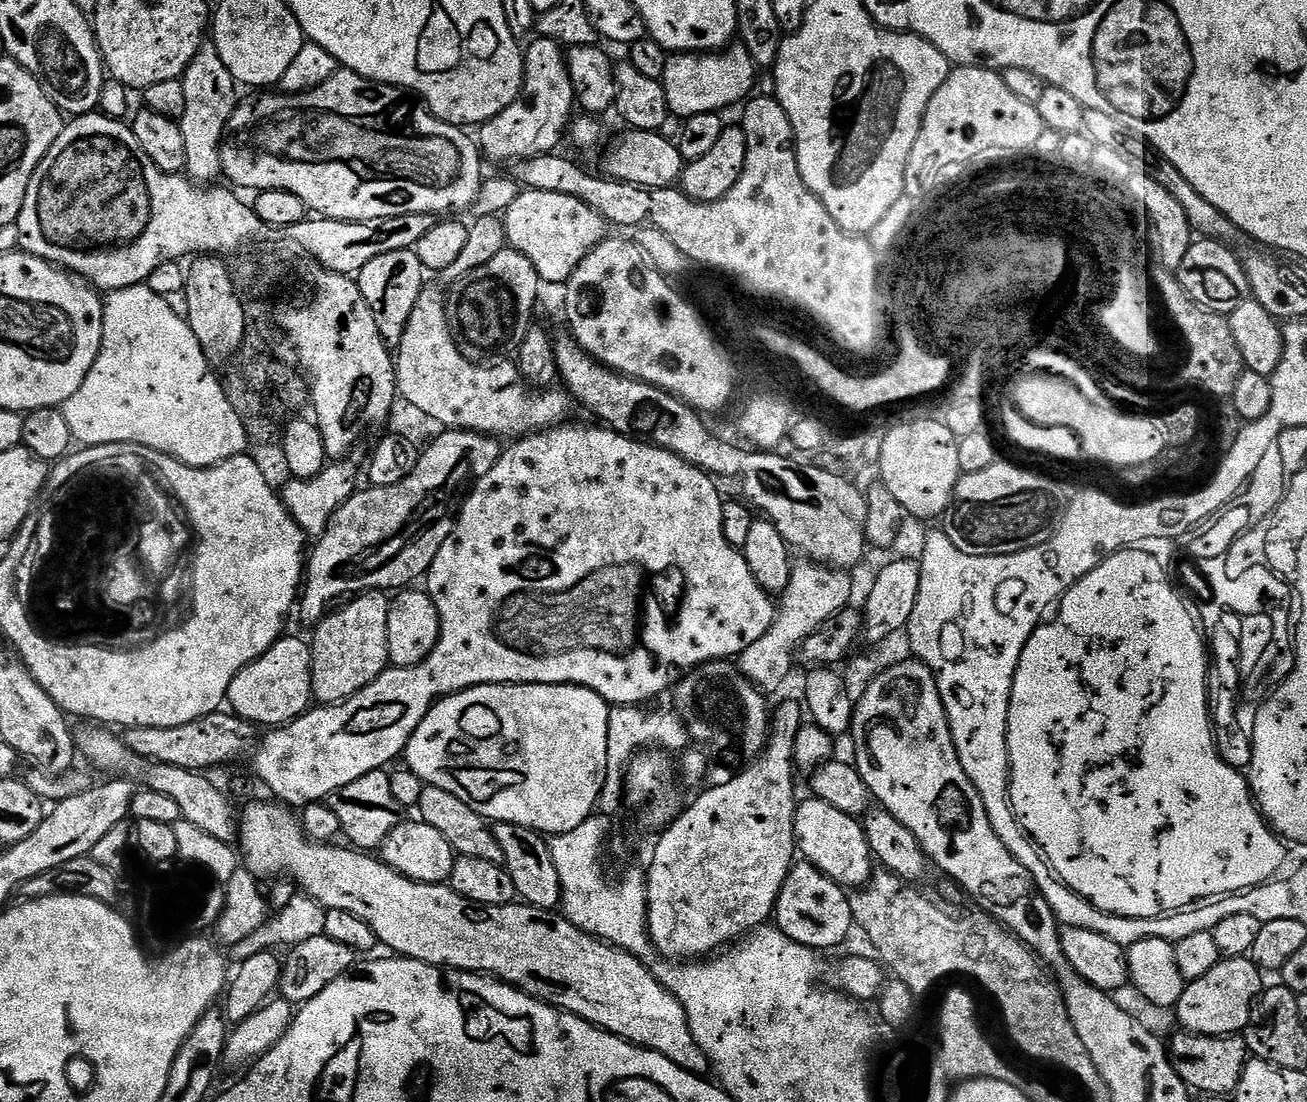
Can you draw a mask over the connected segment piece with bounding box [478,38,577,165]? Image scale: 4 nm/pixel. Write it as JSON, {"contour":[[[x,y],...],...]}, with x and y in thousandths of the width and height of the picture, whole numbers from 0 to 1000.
{"contour":[[[408,35],[408,40],[400,44],[401,48],[401,77],[398,80],[396,89],[384,100],[383,105],[377,109],[373,109],[371,113],[366,113],[366,133],[371,146],[377,145],[379,149],[389,149],[396,145],[405,145],[409,142],[414,142],[419,138],[425,139],[428,131],[428,126],[432,126],[436,116],[436,110],[438,108],[439,101],[441,97],[439,78],[436,74],[435,66],[435,56],[432,44],[427,38],[423,36]]]}

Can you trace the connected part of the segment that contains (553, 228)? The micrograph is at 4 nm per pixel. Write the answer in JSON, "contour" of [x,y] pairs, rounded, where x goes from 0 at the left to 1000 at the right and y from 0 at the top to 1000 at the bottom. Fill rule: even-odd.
{"contour":[[[401,172],[385,193],[389,221],[399,229],[409,241],[417,259],[434,259],[439,245],[464,216],[464,201],[448,183],[433,176],[421,176],[415,172]]]}

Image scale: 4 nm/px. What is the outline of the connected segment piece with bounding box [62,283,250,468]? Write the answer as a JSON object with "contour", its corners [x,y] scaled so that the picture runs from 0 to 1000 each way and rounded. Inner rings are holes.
{"contour":[[[112,257],[103,258],[93,263],[87,263],[79,270],[80,284],[78,285],[78,314],[75,318],[75,325],[72,325],[72,332],[69,332],[69,339],[66,339],[66,347],[60,350],[60,354],[47,368],[50,387],[54,387],[54,394],[56,400],[61,405],[70,405],[72,403],[108,403],[115,408],[121,408],[128,414],[136,416],[142,423],[149,425],[160,425],[164,421],[169,421],[173,416],[187,413],[191,406],[188,390],[185,388],[185,384],[179,376],[178,369],[176,368],[171,358],[171,350],[168,340],[159,341],[161,331],[155,319],[151,308],[148,305],[148,300],[145,296],[144,291],[136,282],[132,283],[132,273],[128,269],[122,269],[113,261]]]}

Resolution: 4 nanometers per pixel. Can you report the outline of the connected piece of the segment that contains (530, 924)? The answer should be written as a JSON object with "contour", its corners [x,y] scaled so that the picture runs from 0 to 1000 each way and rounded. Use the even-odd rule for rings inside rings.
{"contour":[[[193,728],[189,730],[187,737],[184,736],[182,740],[182,770],[185,774],[186,787],[189,788],[197,797],[213,797],[217,794],[220,795],[227,807],[232,812],[236,813],[239,817],[242,817],[249,826],[265,826],[267,829],[272,829],[274,833],[277,833],[277,837],[280,837],[283,840],[283,844],[286,844],[288,854],[292,858],[297,859],[298,865],[304,868],[311,868],[316,871],[322,871],[327,875],[333,875],[339,877],[344,880],[351,880],[353,882],[363,882],[365,884],[376,884],[379,888],[385,889],[387,893],[391,893],[398,897],[399,900],[404,904],[409,904],[410,907],[416,908],[417,911],[422,911],[425,915],[429,915],[431,918],[439,920],[442,924],[445,924],[448,927],[451,927],[455,933],[460,933],[461,936],[470,938],[477,944],[481,944],[483,947],[487,947],[489,951],[496,951],[498,955],[507,956],[510,960],[513,960],[513,964],[516,964],[519,967],[522,967],[526,973],[539,975],[542,972],[543,966],[542,961],[537,956],[536,950],[529,944],[528,938],[528,931],[525,924],[525,917],[522,917],[522,913],[519,909],[519,906],[516,906],[516,902],[513,902],[507,895],[503,891],[501,884],[495,874],[490,872],[487,868],[477,864],[474,860],[470,859],[468,857],[464,857],[456,850],[448,848],[445,844],[442,844],[442,840],[439,840],[428,827],[420,826],[419,824],[409,824],[408,820],[402,820],[400,819],[393,819],[385,820],[384,822],[368,822],[361,820],[357,815],[350,812],[347,807],[343,802],[318,802],[314,797],[305,795],[300,788],[297,788],[287,776],[282,775],[279,771],[273,771],[269,768],[262,768],[263,770],[257,770],[256,765],[243,766],[236,761],[236,758],[233,755],[233,751],[230,749],[230,741],[223,732],[218,731],[213,728],[207,728],[208,730],[202,730],[203,728]]]}

